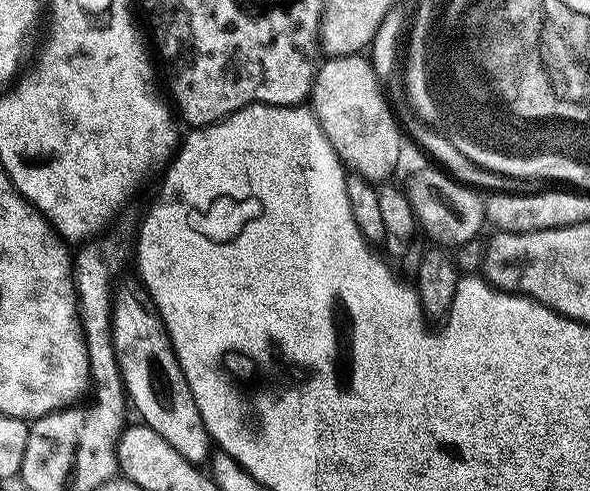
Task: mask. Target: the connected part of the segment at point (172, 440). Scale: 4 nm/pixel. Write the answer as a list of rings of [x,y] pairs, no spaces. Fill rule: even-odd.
[[[124,293],[115,298],[112,306],[112,346],[116,348],[116,366],[124,381],[127,400],[131,408],[132,405],[136,408],[140,416],[137,418],[158,431],[158,435],[162,435],[162,439],[166,439],[166,443],[182,455],[182,459],[193,463],[207,462],[213,452],[214,441],[209,437],[202,415],[194,403],[194,395],[186,383],[186,375],[178,363],[164,324],[145,305],[134,294]]]

